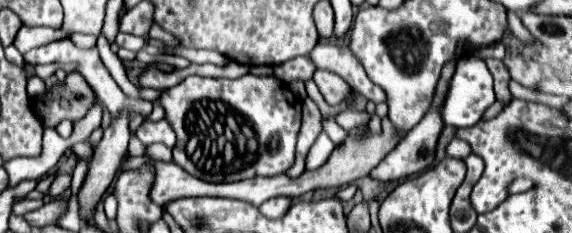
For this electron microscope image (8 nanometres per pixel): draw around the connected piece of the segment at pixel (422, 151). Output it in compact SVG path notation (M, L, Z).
M454 55L452 59L448 59L448 65L444 65L442 69L442 75L440 75L440 85L436 87L436 97L432 101L432 107L428 109L428 113L422 117L422 121L416 125L416 129L412 129L412 133L408 133L404 137L404 141L392 151L388 153L378 165L376 169L372 169L370 177L372 179L378 179L378 181L400 181L400 179L406 179L414 173L420 173L424 171L426 167L432 165L434 161L434 155L436 155L436 143L438 143L438 137L444 129L444 121L440 121L440 113L436 113L436 109L440 109L440 101L444 101L444 89L448 89L448 81L452 79L452 73L456 69L456 61L460 59L462 55Z

